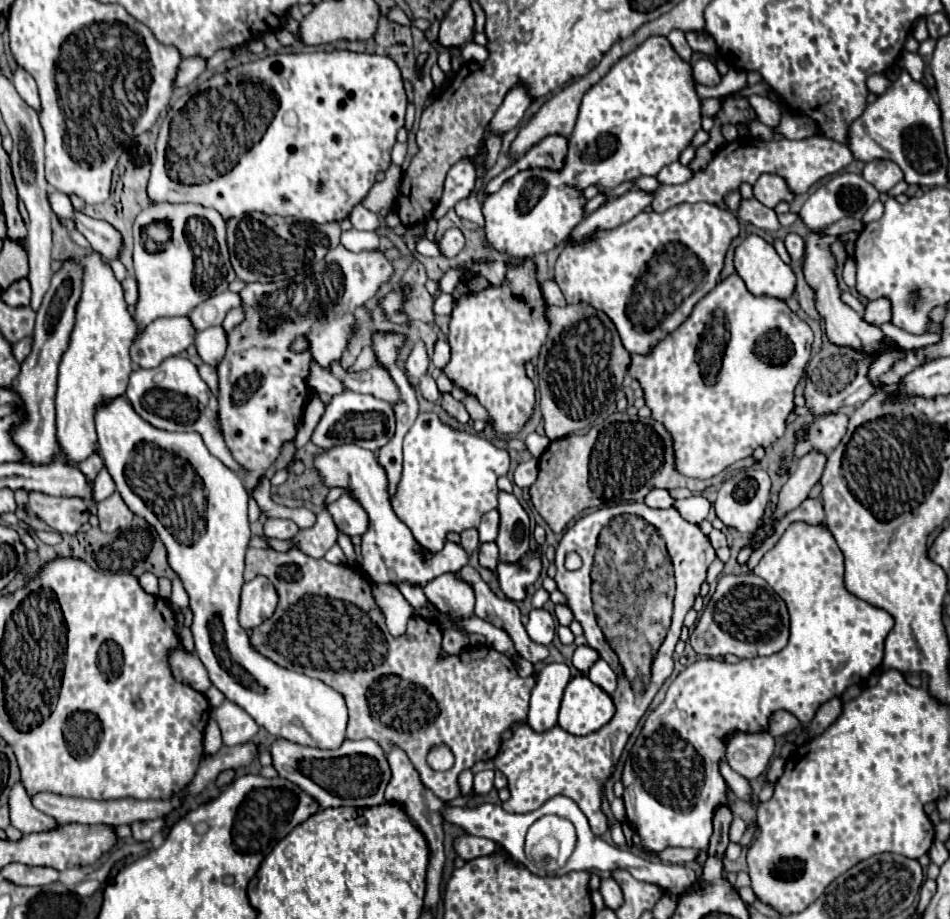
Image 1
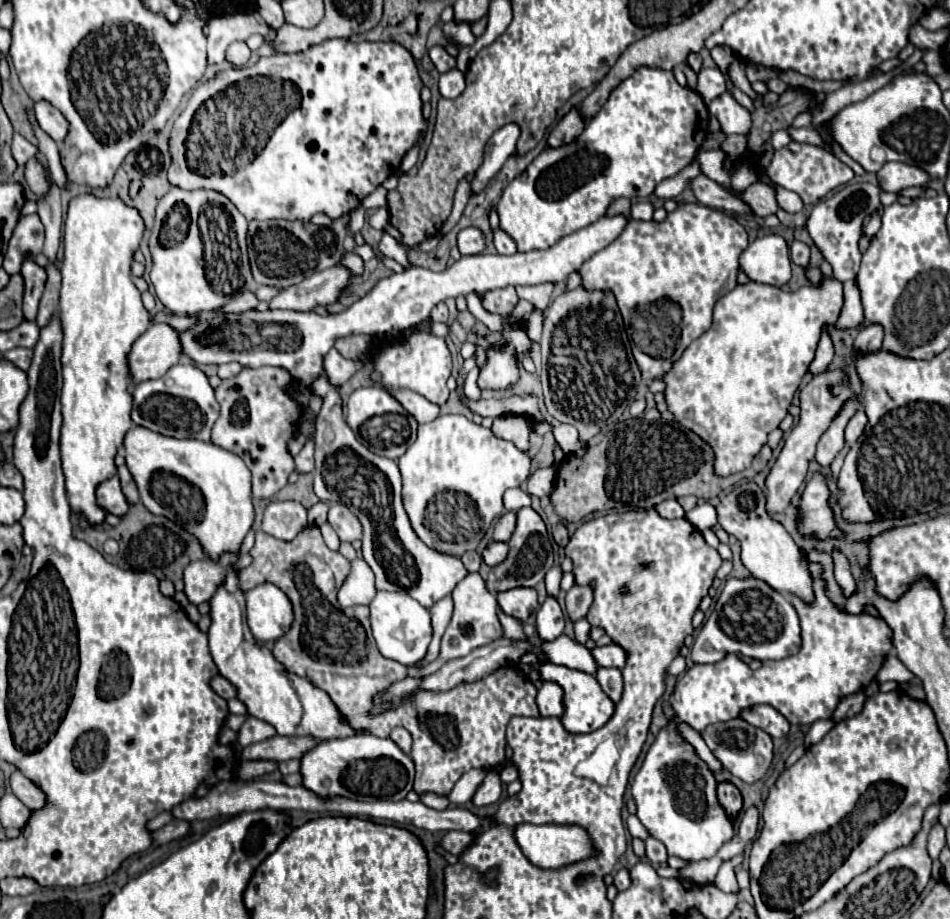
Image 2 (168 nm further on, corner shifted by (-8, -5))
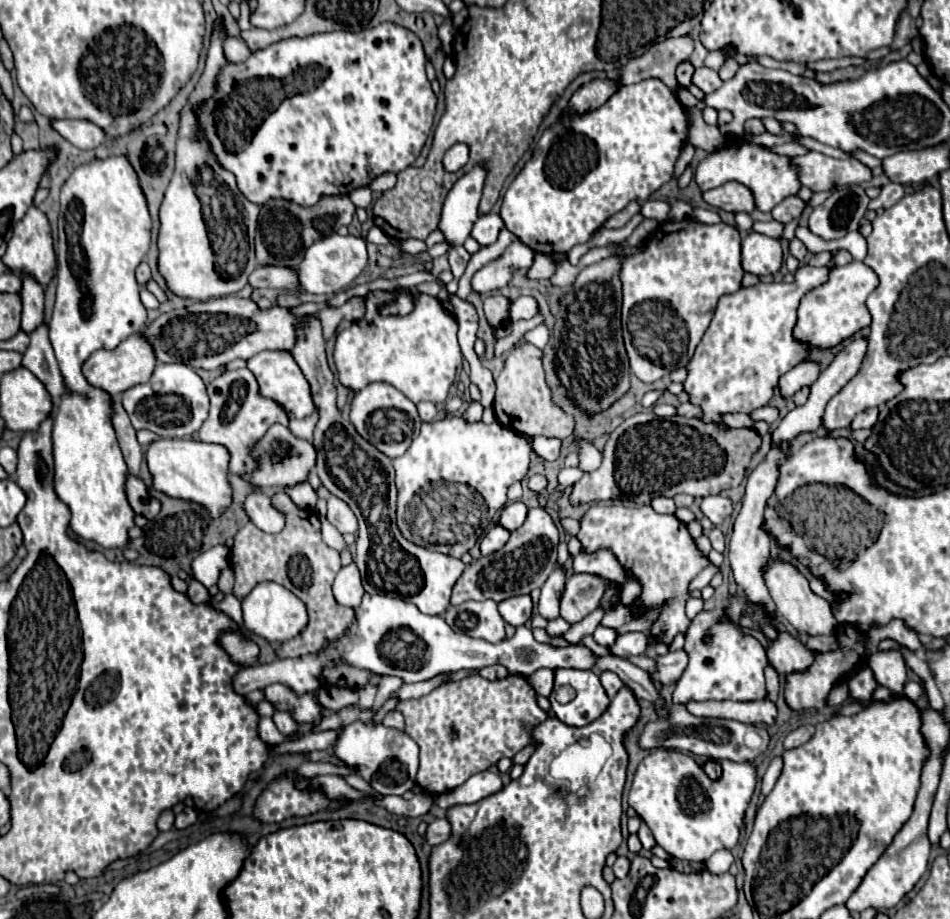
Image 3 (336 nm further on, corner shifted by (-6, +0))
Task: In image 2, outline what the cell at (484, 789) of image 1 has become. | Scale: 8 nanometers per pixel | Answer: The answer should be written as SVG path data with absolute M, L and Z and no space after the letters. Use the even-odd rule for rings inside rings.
M489 770L485 780L481 782L481 786L477 788L475 796L473 796L473 804L479 806L491 806L501 798L501 778L497 770Z

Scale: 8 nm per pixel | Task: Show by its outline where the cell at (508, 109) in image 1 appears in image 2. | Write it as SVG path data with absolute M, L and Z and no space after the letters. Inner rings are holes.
M511 122L511 124L503 126L503 128L499 128L491 136L491 140L485 146L485 160L479 166L479 170L475 172L475 178L471 182L473 194L481 192L487 186L487 182L493 180L495 174L501 170L503 162L515 152L515 144L519 140L519 134L521 134L519 126L515 122Z

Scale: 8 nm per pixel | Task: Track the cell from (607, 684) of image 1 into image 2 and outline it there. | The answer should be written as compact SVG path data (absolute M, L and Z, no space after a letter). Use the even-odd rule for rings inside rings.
M599 668L595 674L597 682L601 684L603 692L613 700L619 702L621 692L623 692L623 678L621 678L621 670L619 668Z

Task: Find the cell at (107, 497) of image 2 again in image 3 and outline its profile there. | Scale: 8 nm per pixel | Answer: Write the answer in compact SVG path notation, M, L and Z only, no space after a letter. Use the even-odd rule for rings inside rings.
M135 475L127 477L127 497L137 515L153 519L161 511L161 501L149 495L149 489L141 477L135 477Z

